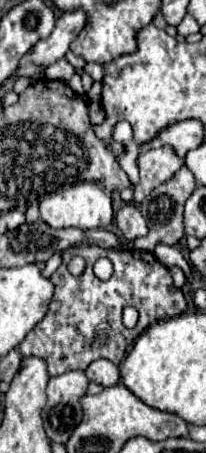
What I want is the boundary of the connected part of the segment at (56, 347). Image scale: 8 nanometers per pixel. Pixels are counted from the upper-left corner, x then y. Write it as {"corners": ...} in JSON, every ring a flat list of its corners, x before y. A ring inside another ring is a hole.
{"corners":[[74,245,62,253,62,265,58,271,50,277,54,283,54,297,48,305,48,313,44,319,24,337,24,341,18,345,18,351,22,357,40,357,46,361,48,375,62,375,72,369,86,369,92,361,104,357,112,363,120,363,126,355,126,349,134,343,134,339,154,325,160,319,172,319,188,309,188,301,182,293,182,289,174,287,172,275,168,267,164,267,154,253,148,251,128,251,128,249,102,249,92,245],[80,255,86,261,86,269,82,275,72,275,68,271,68,261],[98,257,108,257,114,265,114,273,108,281,100,281,92,273,92,265],[126,305,132,305,138,309,140,319,134,329,128,329,122,323,122,311],[102,323,110,323,110,339,102,345,94,341,94,331]]}

